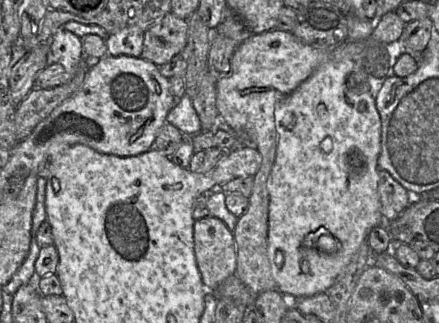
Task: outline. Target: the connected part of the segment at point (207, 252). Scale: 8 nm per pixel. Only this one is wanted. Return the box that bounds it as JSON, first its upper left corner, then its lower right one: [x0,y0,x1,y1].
[193,216,237,292]

